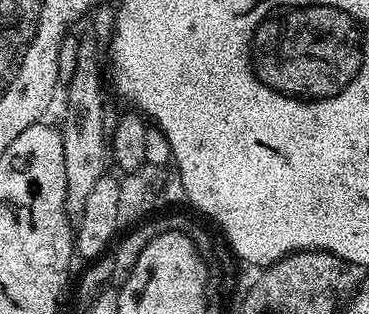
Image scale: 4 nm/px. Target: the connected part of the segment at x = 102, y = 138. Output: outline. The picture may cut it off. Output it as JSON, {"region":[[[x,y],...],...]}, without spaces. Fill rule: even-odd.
{"region":[[[87,35],[81,38],[81,49],[79,59],[76,63],[75,73],[68,80],[66,89],[66,110],[62,113],[62,125],[60,132],[62,142],[64,143],[64,183],[66,184],[66,214],[70,216],[71,222],[78,222],[80,215],[84,215],[84,203],[88,200],[88,195],[96,183],[104,176],[108,161],[108,137],[107,128],[103,126],[106,123],[106,111],[102,107],[102,77],[98,71],[98,53],[94,50],[96,45],[95,38]]]}

